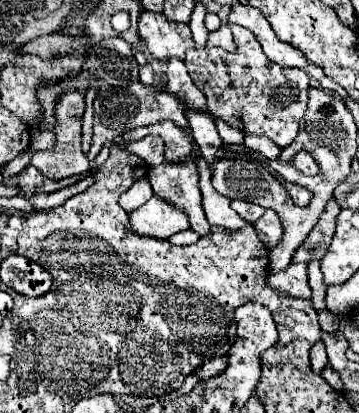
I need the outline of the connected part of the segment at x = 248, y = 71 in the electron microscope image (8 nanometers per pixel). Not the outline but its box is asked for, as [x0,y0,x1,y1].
[185,25,309,149]

